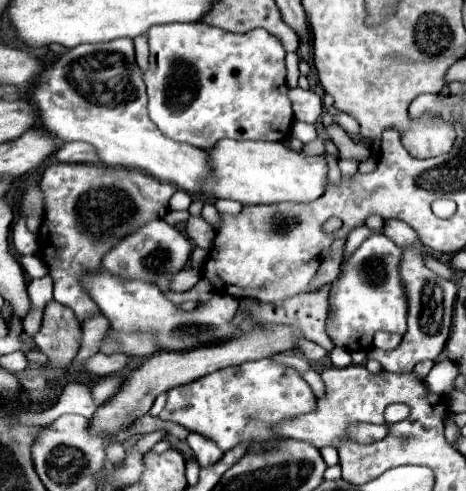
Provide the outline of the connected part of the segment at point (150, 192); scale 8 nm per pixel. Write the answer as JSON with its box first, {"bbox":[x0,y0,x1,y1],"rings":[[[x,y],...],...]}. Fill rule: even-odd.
{"bbox":[38,162,178,320],"rings":[[[52,162],[46,168],[40,188],[46,200],[46,212],[38,232],[38,244],[40,256],[54,278],[54,300],[72,308],[74,314],[84,320],[96,314],[98,308],[82,290],[80,276],[86,270],[98,268],[102,256],[122,236],[150,220],[164,218],[168,200],[178,188],[140,170],[58,162]]]}

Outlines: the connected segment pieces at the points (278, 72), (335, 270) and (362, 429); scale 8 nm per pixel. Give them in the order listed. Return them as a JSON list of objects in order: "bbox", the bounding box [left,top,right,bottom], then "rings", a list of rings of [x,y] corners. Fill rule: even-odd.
[{"bbox":[144,22,292,150],"rings":[[[202,22],[148,30],[150,64],[144,72],[150,120],[172,140],[208,150],[220,138],[284,140],[292,124],[284,48],[264,28],[232,34]]]},{"bbox":[310,240,344,290],"rings":[[[336,240],[336,242],[332,244],[330,256],[326,258],[326,262],[322,262],[322,266],[320,266],[316,278],[312,280],[310,290],[318,290],[318,288],[322,288],[324,284],[330,284],[330,282],[334,282],[334,280],[338,278],[338,274],[340,274],[342,250],[344,250],[344,240]]]},{"bbox":[350,424,388,442],"rings":[[[354,424],[350,428],[350,438],[358,442],[374,442],[382,440],[388,434],[386,426],[374,426],[374,424]]]}]

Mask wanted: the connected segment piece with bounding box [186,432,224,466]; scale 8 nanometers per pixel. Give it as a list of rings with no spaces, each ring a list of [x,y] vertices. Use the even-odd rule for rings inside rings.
[[[190,432],[186,442],[194,450],[194,456],[196,456],[200,466],[210,466],[210,464],[218,462],[224,454],[212,440],[208,440],[208,438],[204,438],[202,434],[196,434],[196,432]]]

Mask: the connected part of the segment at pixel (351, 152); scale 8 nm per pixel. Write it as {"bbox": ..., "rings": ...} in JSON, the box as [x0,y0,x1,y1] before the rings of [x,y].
{"bbox":[328,124,372,162],"rings":[[[330,124],[330,126],[328,126],[328,136],[330,136],[330,140],[336,144],[336,148],[338,148],[338,152],[340,152],[340,158],[364,162],[364,160],[368,160],[370,154],[372,154],[366,144],[354,142],[338,124]]]}

